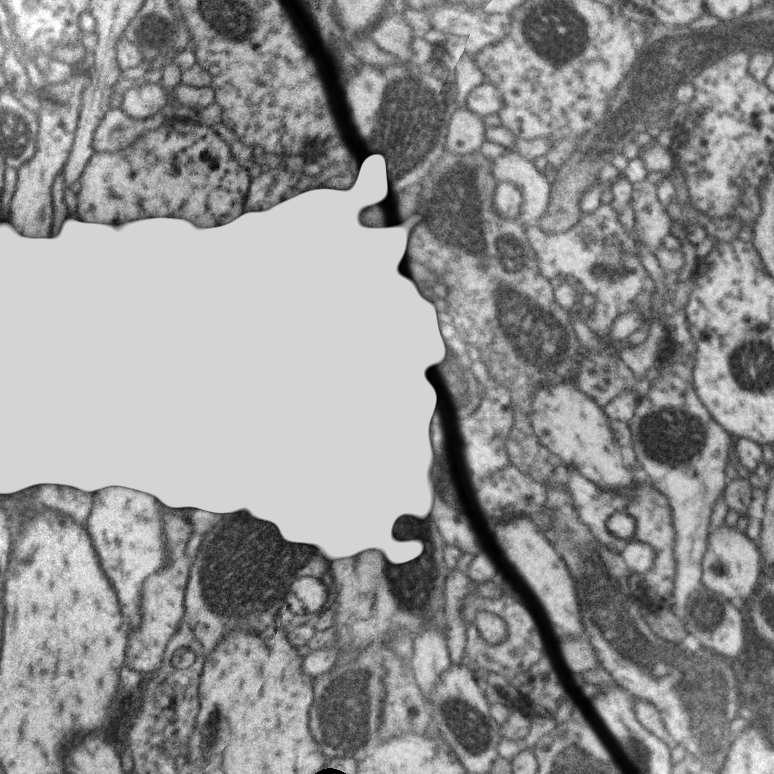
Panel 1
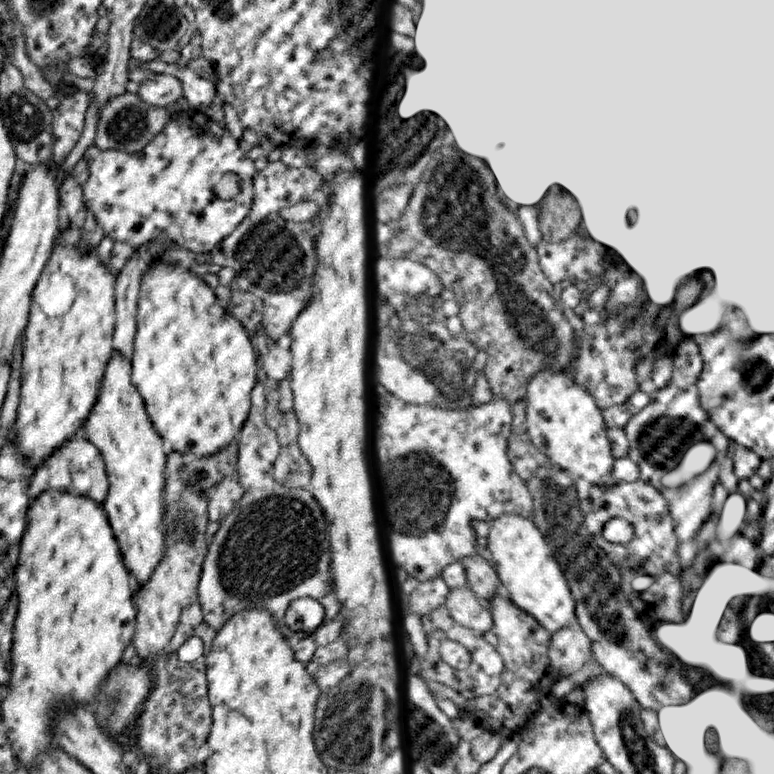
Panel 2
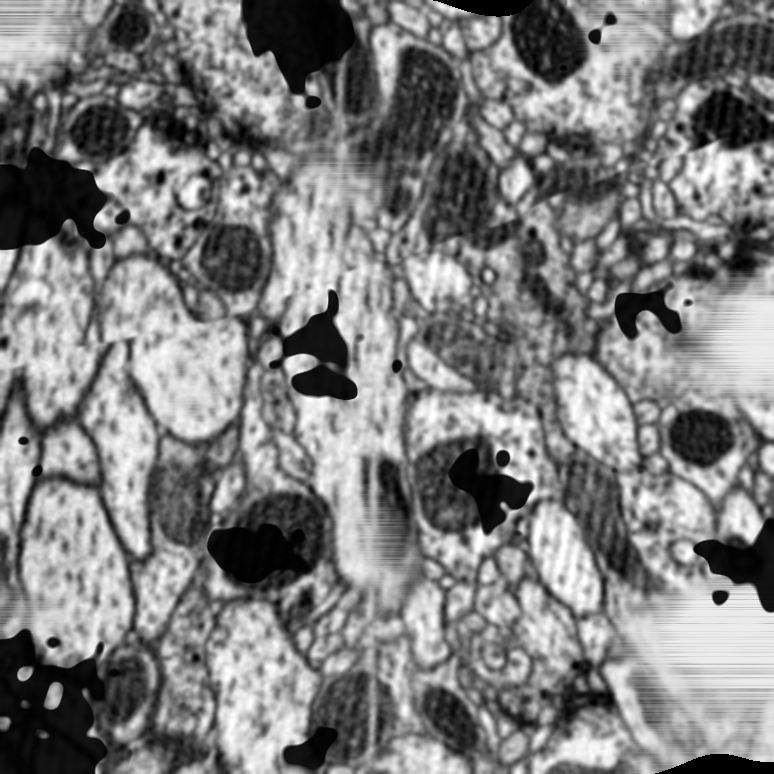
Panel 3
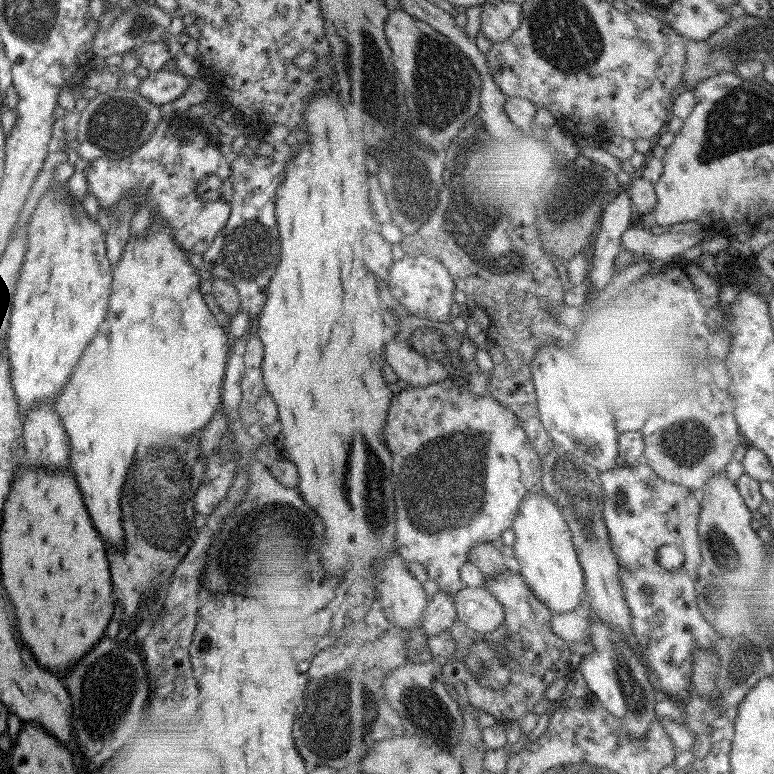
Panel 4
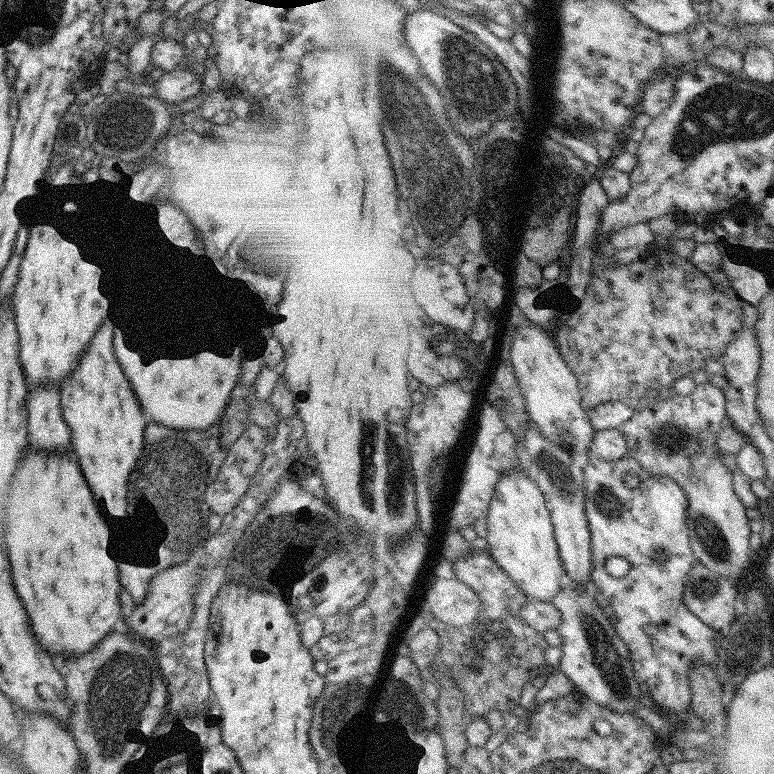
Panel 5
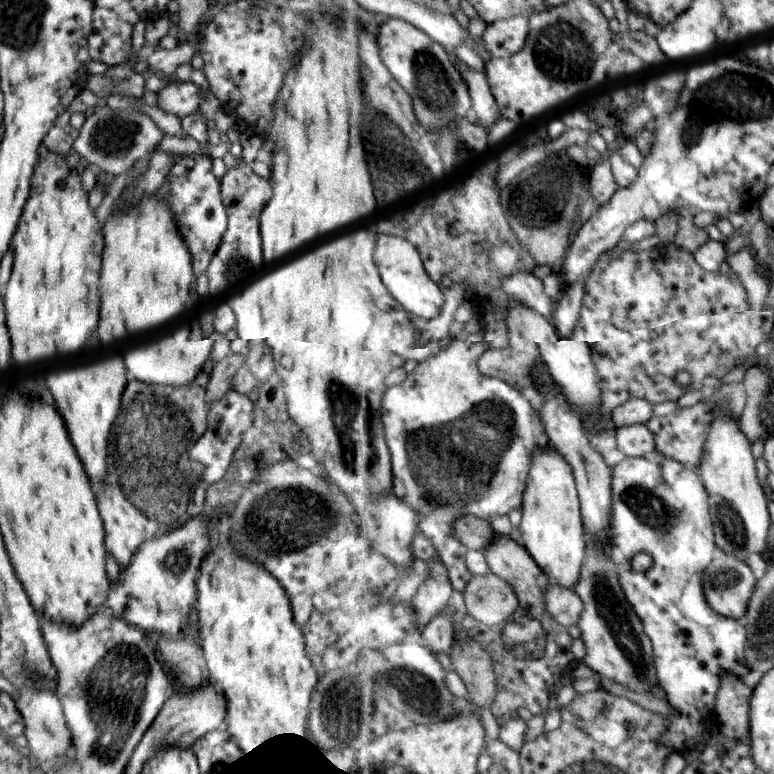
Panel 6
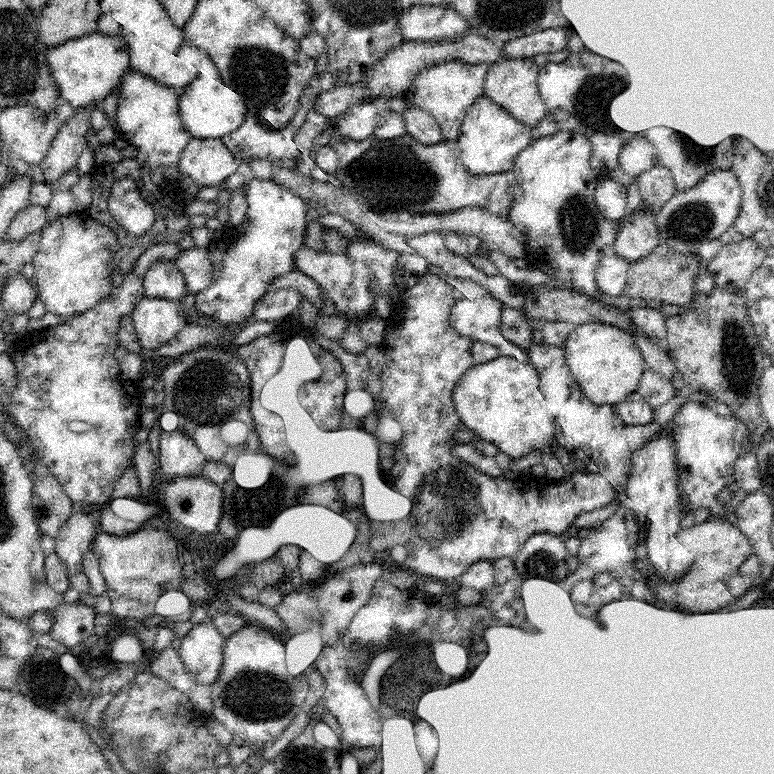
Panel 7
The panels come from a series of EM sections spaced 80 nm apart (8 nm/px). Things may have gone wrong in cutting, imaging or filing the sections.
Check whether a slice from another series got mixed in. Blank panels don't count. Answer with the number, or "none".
7

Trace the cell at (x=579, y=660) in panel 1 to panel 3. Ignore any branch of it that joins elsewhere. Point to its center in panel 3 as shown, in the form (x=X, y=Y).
(x=597, y=631)

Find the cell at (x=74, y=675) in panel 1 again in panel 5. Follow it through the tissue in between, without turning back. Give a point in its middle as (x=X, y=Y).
(x=61, y=555)

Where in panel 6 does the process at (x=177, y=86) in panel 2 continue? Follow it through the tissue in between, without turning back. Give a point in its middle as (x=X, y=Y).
(x=178, y=99)

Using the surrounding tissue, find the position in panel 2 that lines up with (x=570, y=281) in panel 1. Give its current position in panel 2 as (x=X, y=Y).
(x=572, y=286)

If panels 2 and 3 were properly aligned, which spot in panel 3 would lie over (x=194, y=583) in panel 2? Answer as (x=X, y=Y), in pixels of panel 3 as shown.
(x=195, y=578)

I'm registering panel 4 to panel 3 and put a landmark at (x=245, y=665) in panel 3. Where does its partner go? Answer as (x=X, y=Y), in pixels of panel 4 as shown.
(x=229, y=670)

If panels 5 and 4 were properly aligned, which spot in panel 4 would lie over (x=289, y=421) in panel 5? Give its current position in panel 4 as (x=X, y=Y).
(x=267, y=416)

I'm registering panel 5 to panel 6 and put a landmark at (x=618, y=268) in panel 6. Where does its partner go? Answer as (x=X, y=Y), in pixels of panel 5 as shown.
(x=613, y=272)

